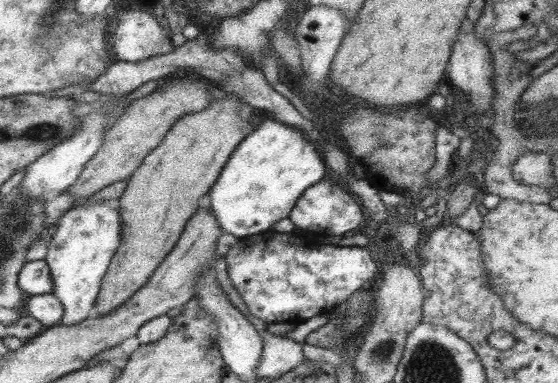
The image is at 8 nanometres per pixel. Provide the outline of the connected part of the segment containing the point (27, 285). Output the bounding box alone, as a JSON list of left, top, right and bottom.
[16,259,52,297]

